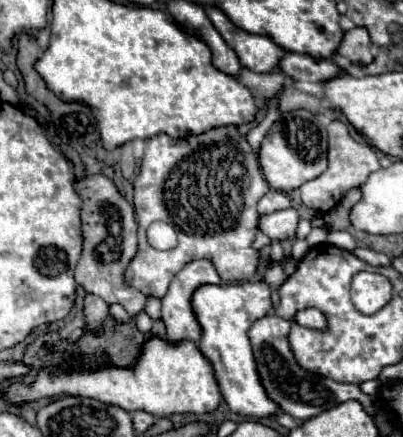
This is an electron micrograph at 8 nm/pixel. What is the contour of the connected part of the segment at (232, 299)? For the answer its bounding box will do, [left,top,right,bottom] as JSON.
[191,281,279,417]

